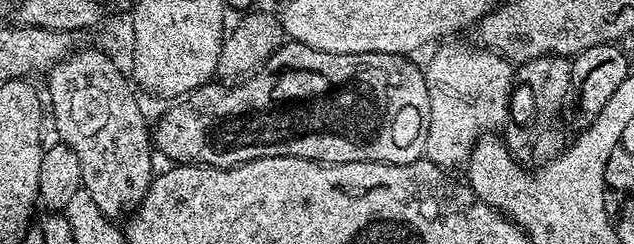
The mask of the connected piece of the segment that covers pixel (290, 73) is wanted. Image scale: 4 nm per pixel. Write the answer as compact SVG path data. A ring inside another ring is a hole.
M284 42L276 49L266 63L254 74L246 76L234 85L224 85L212 81L199 87L190 95L172 102L171 107L153 127L153 147L165 158L171 159L175 165L202 165L205 167L238 167L241 163L251 163L255 159L265 157L301 157L312 159L318 163L392 163L405 165L424 158L429 137L429 89L425 85L425 77L420 64L410 63L412 60L405 55L393 53L321 53L321 49L309 49L309 45Z

